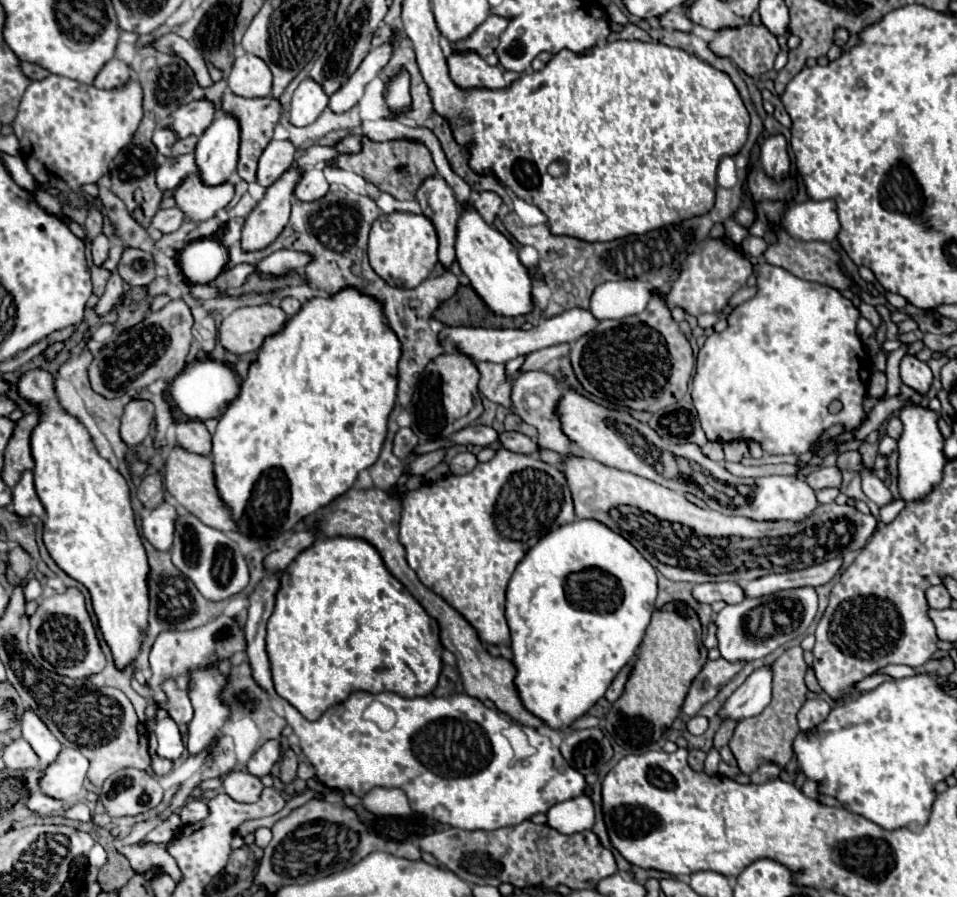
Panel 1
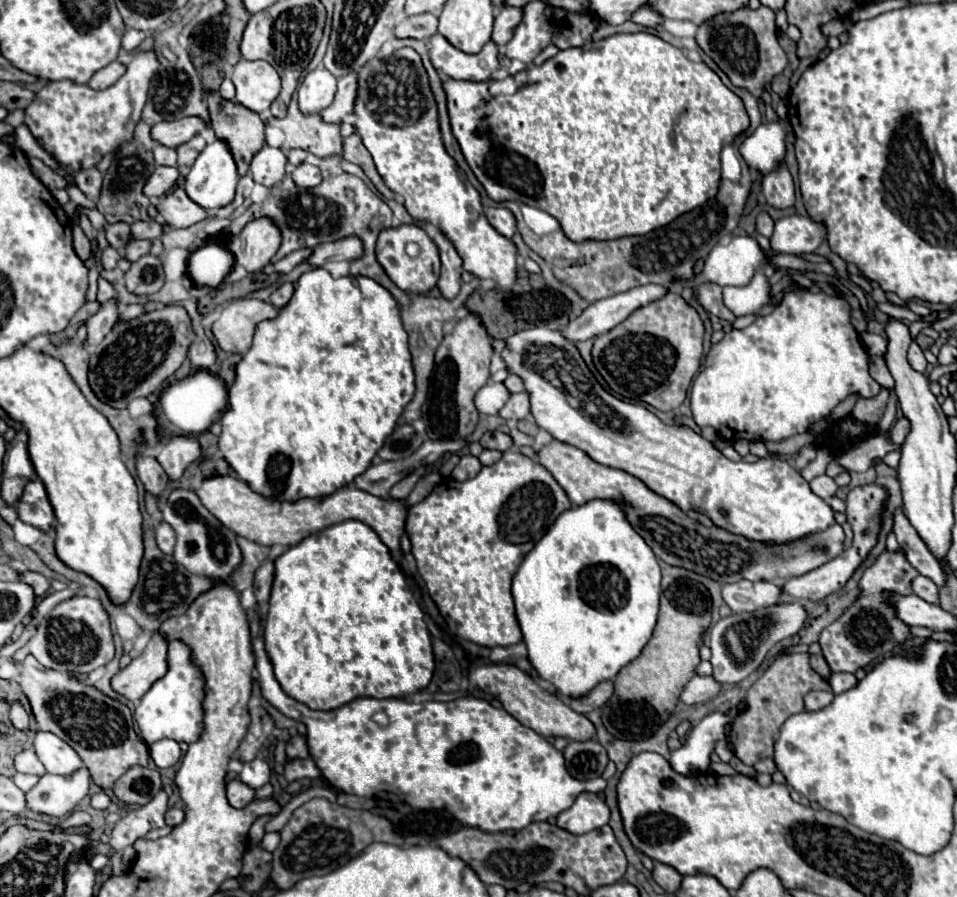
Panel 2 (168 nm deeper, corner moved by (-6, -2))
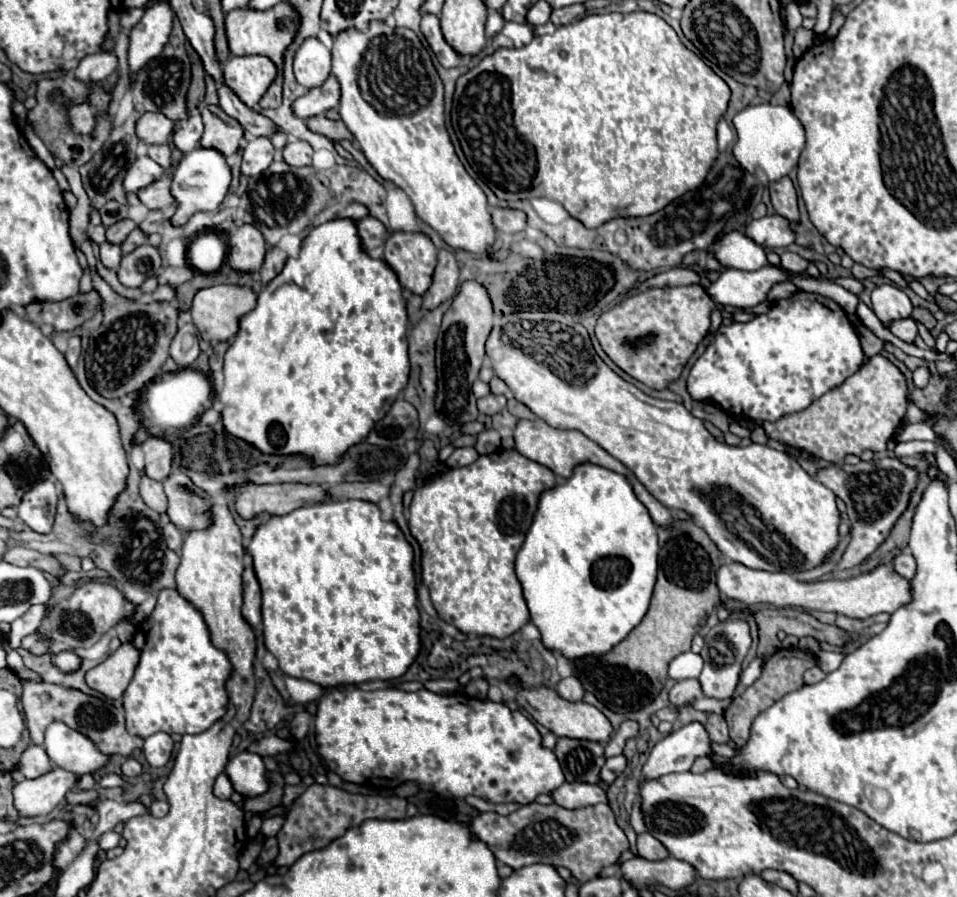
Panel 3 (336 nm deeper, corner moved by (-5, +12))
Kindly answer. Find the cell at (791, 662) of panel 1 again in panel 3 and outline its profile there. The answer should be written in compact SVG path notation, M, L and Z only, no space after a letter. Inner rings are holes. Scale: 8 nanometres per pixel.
M779 650L773 656L767 658L767 662L763 664L763 674L757 682L753 682L749 688L745 688L743 694L735 696L733 702L729 704L729 708L725 710L725 720L729 726L729 736L737 746L743 746L747 742L749 730L751 730L751 720L755 720L755 716L761 710L767 710L771 704L775 704L779 698L783 698L787 692L799 690L803 686L803 672L807 668L815 666L815 656L811 652L801 652L801 650Z

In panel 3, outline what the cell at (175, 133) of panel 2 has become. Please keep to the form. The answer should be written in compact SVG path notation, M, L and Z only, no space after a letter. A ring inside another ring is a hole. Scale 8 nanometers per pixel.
M145 112L137 120L137 138L145 144L167 144L173 134L173 124L169 118L165 118L161 112Z

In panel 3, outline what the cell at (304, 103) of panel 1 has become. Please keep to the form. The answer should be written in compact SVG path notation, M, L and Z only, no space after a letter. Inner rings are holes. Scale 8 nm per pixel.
M305 38L293 58L293 72L299 84L315 88L331 74L331 50L317 38Z

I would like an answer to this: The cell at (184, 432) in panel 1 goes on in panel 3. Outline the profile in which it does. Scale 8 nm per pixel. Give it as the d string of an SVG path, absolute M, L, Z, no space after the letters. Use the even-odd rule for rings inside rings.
M147 438L143 444L141 444L141 450L145 454L145 476L149 476L151 480L165 480L171 472L171 458L173 458L173 452L171 452L171 444L163 438Z

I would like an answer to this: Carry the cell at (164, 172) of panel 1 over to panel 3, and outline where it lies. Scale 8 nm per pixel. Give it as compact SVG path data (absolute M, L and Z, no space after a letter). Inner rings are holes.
M141 156L127 168L127 174L123 178L123 188L125 192L139 192L147 184L159 180L161 174L163 168L159 168L159 164L155 164L149 156Z

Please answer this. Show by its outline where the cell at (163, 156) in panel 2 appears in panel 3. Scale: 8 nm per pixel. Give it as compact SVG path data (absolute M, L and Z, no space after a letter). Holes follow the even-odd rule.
M163 144L163 146L149 146L147 156L149 156L151 160L155 160L161 168L165 168L165 170L169 168L169 162L171 162L171 150L169 150L167 144Z

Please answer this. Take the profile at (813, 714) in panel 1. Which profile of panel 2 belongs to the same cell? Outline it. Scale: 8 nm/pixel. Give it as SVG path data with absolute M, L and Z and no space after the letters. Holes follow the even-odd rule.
M830 690L828 692L808 692L804 698L804 706L806 706L806 712L818 712L830 706L832 700L834 700L834 694Z

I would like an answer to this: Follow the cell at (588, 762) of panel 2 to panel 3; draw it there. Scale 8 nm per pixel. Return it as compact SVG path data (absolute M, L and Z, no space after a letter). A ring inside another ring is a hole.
M559 738L555 746L555 756L565 774L565 782L587 782L599 784L599 772L605 764L603 746L589 740L567 740Z

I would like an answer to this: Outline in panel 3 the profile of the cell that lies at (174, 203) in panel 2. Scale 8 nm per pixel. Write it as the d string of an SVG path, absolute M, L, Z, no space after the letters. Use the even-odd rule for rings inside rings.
M159 178L159 180L151 182L149 186L141 188L141 190L137 192L137 196L139 196L139 200L141 200L147 208L151 208L151 210L155 210L155 208L163 210L163 208L175 204L175 200L171 200L169 186L171 186L171 178Z

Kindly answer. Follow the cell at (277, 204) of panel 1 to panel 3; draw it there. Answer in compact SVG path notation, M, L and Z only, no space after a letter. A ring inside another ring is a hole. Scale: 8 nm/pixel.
M245 224L235 230L235 234L229 236L229 258L227 264L245 274L259 272L265 256L265 240L263 234L251 226Z

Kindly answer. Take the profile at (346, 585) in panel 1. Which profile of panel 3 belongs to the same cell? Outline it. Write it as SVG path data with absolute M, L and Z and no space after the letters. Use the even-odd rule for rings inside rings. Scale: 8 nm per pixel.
M329 500L321 504L301 506L285 516L271 516L265 524L259 524L249 546L247 554L253 558L253 570L261 586L263 594L263 638L267 650L277 658L283 674L293 678L303 678L321 686L341 686L341 684L357 684L367 680L391 680L399 678L407 672L411 662L419 652L419 610L415 596L415 572L413 572L413 546L407 542L401 528L385 520L381 510L373 502L365 500Z

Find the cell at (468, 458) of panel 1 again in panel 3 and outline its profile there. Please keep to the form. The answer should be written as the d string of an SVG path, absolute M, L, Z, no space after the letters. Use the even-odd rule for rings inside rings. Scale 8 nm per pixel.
M457 448L449 458L447 458L447 464L451 468L459 468L459 466L467 466L471 462L477 460L477 450L475 448Z

